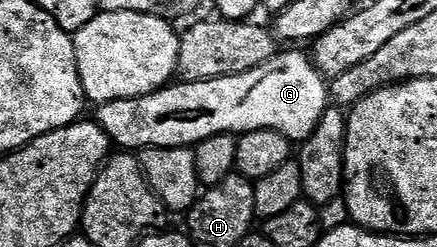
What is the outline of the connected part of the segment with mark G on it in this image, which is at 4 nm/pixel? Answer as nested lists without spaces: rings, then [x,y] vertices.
[[[291,47],[286,51],[276,53],[273,59],[269,59],[261,67],[253,67],[253,71],[245,71],[241,75],[229,75],[228,77],[218,77],[217,79],[205,79],[204,81],[184,81],[180,80],[178,83],[172,83],[165,86],[164,89],[158,89],[156,93],[149,95],[141,95],[133,99],[117,99],[116,101],[107,101],[104,105],[98,106],[93,114],[94,120],[102,125],[104,131],[112,142],[120,150],[123,151],[142,151],[145,149],[186,149],[200,145],[205,139],[213,139],[213,135],[221,135],[222,133],[229,133],[232,135],[242,135],[245,133],[252,133],[253,131],[277,131],[281,135],[285,135],[287,140],[292,143],[302,143],[309,139],[309,135],[313,135],[313,131],[317,127],[317,123],[321,123],[321,115],[329,107],[329,85],[325,80],[319,68],[316,67],[314,60],[310,56],[307,57],[303,53],[298,53],[298,48]]]

